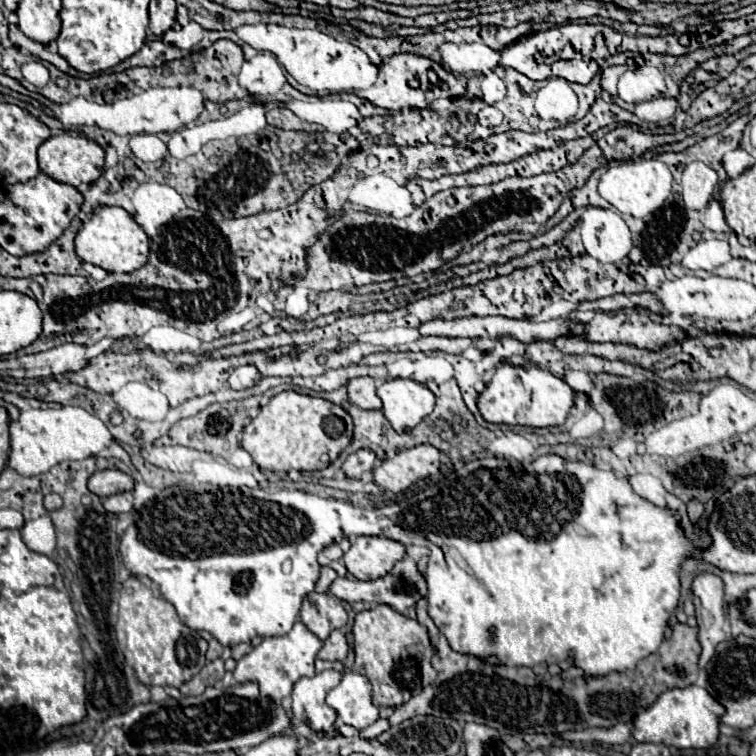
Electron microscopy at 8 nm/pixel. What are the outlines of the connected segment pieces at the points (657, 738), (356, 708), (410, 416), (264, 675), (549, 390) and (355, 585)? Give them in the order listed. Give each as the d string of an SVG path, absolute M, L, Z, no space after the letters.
M687 686L687 688L673 688L663 692L653 706L639 712L633 722L633 738L635 742L653 742L653 744L665 744L675 746L679 750L695 748L695 750L707 750L717 742L719 730L719 716L725 712L725 708L705 690L699 686Z
M345 672L341 684L327 694L327 702L353 728L367 728L379 718L379 708L371 702L371 684L357 672Z
M387 380L377 386L377 396L383 400L385 418L399 434L415 428L435 406L433 392L415 380Z
M297 620L289 634L265 638L257 648L253 648L249 654L245 654L237 662L237 668L233 670L235 680L237 682L257 682L261 694L265 694L267 698L273 698L273 700L281 700L291 694L293 684L299 678L303 678L303 676L311 678L315 674L313 662L315 662L315 656L321 650L321 646L323 646L323 642L313 632L309 632L301 620Z
M501 364L493 374L487 388L479 394L477 406L481 416L493 424L533 426L561 426L573 406L573 390L555 374L543 368L523 368L513 364Z
M403 558L399 560L391 574L383 576L383 578L377 578L377 580L369 580L369 582L363 582L363 580L357 580L357 578L335 578L335 582L331 584L329 588L329 594L339 598L339 600L345 600L345 602L369 602L369 604L387 604L391 608L395 608L397 612L403 612L407 610L409 606L415 606L421 598L427 596L427 584L425 584L425 576L417 570L417 564L411 560L411 558Z

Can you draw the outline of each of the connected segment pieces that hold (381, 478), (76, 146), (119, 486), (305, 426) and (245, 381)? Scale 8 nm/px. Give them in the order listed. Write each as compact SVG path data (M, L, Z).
M419 444L397 452L395 458L383 460L375 470L375 484L389 492L401 492L413 482L431 476L439 470L441 452L431 444Z
M69 132L57 134L47 138L39 146L39 168L55 178L57 182L65 182L71 186L79 186L81 182L89 184L95 182L103 174L103 164L105 164L105 152L97 142L87 140L85 136L73 136Z
M101 470L89 478L89 490L99 498L133 490L133 478L121 470Z
M295 390L281 392L243 430L241 446L251 454L261 470L323 470L333 462L353 438L351 416L333 402Z
M239 366L239 368L235 368L231 372L231 376L229 376L227 382L229 382L229 386L233 390L243 390L243 388L253 386L255 380L259 380L259 372L253 366Z

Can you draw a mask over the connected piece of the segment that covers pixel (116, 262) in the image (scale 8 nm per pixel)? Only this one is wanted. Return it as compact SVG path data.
M101 206L75 236L75 252L83 262L101 266L107 272L133 272L147 262L149 254L149 236L133 220L129 212L117 206Z

